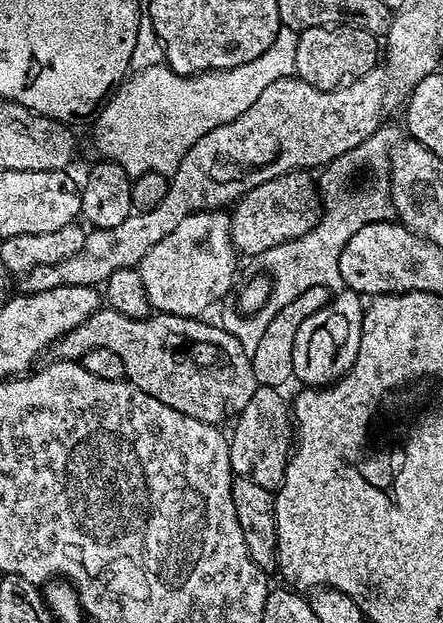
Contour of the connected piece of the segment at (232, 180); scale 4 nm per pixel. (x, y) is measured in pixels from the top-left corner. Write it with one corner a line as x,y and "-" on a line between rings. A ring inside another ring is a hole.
379,68
371,70
365,76
354,78
345,86
338,86
336,90
313,88
313,84
305,84
297,76
282,78
273,84
269,84
269,88
265,88
265,92
261,92
261,96
253,104
253,108
241,112
241,116
237,116
237,120
229,120
229,124
221,124
217,128
213,128
208,134
201,136
201,140
197,140
197,144
193,144
193,148
189,148
189,152
185,152
181,164
175,169
174,174
170,175
169,192
165,192
165,200
161,200
161,204
157,204
157,208
153,208
149,212
133,212
125,220
121,220
121,224
117,224
117,228
92,229
87,235
85,244
81,244
81,252
77,252
69,260
61,260
57,264
49,264
48,266
38,266
33,268
29,274
22,275
22,289
26,293
36,294
37,292
45,292
49,288
61,288
62,286
98,287
100,284
106,283
107,278
113,276
113,272
138,267
140,260
145,256
145,252
149,252
149,248
153,248
153,244
161,244
161,240
165,240
165,236
169,236
169,232
173,232
173,228
177,228
177,224
181,224
181,220
185,220
190,214
197,214
202,210
218,210
226,207
226,202
228,204
234,203
242,198
245,192
257,188
257,184
261,184
265,180
273,180
277,176
285,176
295,170
311,172
314,171
314,166
319,166
318,168
326,167
333,159
340,158
345,152
357,148
357,144
361,144
361,140
369,140
369,136
373,136
373,132
377,132
379,127
384,125
383,101
387,98
387,90
389,91
389,79
386,73

